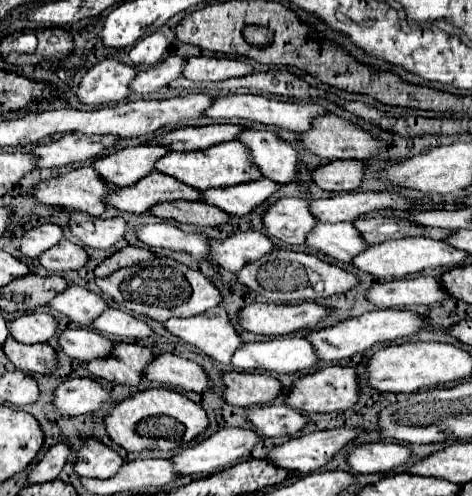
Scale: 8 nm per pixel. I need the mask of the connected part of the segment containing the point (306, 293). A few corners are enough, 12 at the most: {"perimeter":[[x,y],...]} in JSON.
{"perimeter":[[277,250],[237,276],[273,302],[319,300],[361,282],[313,254]]}

